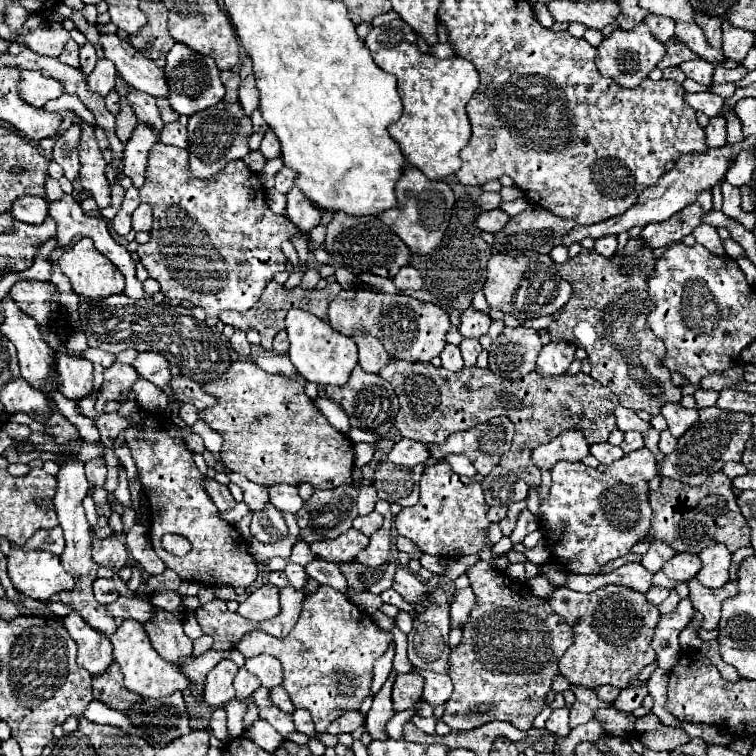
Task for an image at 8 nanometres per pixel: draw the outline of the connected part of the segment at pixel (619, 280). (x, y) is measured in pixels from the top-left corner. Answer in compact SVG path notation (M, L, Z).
M629 237L621 255L605 259L595 251L581 251L567 263L559 263L559 275L571 283L573 295L563 307L561 317L551 323L551 339L567 339L587 351L591 373L601 385L613 389L621 405L643 409L649 415L659 413L665 403L681 401L681 389L671 383L669 369L663 365L665 345L647 325L653 303L645 291L647 275L653 273L655 257L645 249L639 237Z

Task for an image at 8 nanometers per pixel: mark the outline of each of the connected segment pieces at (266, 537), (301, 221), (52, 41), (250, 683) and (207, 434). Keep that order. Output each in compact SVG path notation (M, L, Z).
M265 503L263 509L253 511L251 535L263 543L273 543L287 537L289 527L283 519L283 513L273 503Z
M291 187L287 193L287 217L301 229L301 231L311 231L315 225L319 225L319 219L323 215L321 209L315 209L311 201L305 199L305 195L297 189Z
M45 21L35 31L29 31L25 37L25 45L47 57L59 57L65 43L69 39L69 31L57 21Z
M241 667L241 669L237 671L235 679L233 679L233 685L235 685L235 691L237 691L237 699L239 699L239 701L245 701L247 697L253 695L253 691L255 691L261 683L257 681L257 677L253 677L247 669Z
M199 419L199 421L191 427L191 431L199 433L199 435L203 437L203 441L205 441L205 447L215 455L215 459L217 459L217 463L215 463L215 471L223 471L225 465L221 465L221 463L223 463L223 459L221 459L223 437L221 437L221 433L217 433L215 429L211 429L211 427L207 425L207 421L203 421L203 419Z

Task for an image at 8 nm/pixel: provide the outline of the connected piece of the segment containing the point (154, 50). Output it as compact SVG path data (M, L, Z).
M141 3L141 11L147 15L147 25L141 33L131 37L131 47L145 53L159 67L165 65L165 53L173 47L173 37L167 29L167 9L165 3Z

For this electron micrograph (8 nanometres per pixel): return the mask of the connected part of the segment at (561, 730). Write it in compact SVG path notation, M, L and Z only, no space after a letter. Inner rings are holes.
M567 707L555 709L555 711L551 713L551 717L547 719L545 727L547 727L547 731L551 731L551 733L555 733L555 735L565 737L565 735L571 731L571 729L569 729L569 709L567 709Z

